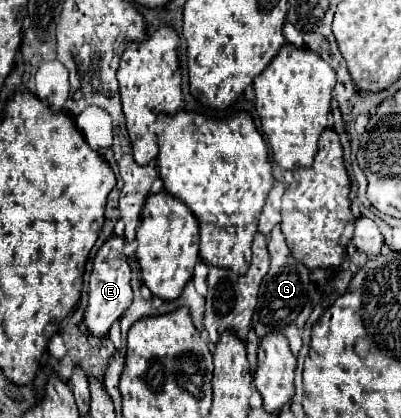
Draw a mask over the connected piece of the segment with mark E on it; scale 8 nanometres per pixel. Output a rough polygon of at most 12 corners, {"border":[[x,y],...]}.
{"border":[[123,237],[97,251],[87,329],[103,337],[129,307],[131,267]]}

